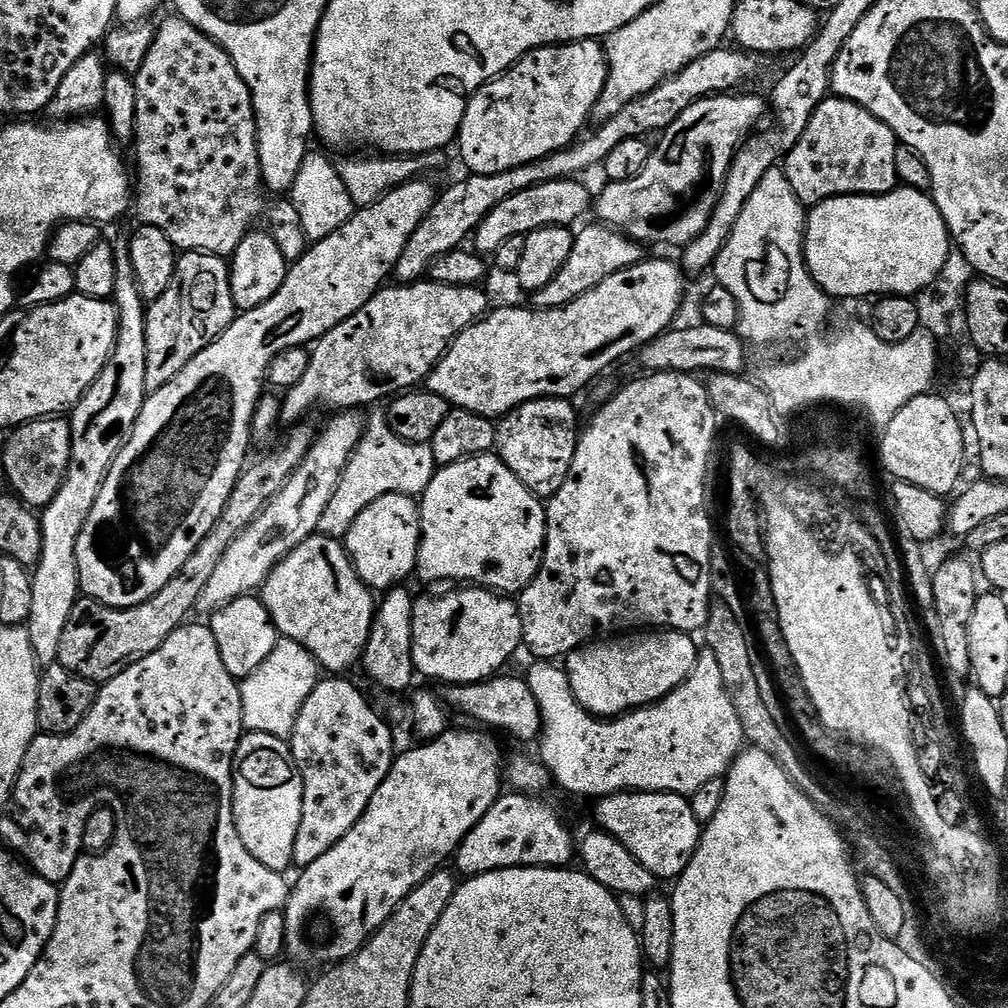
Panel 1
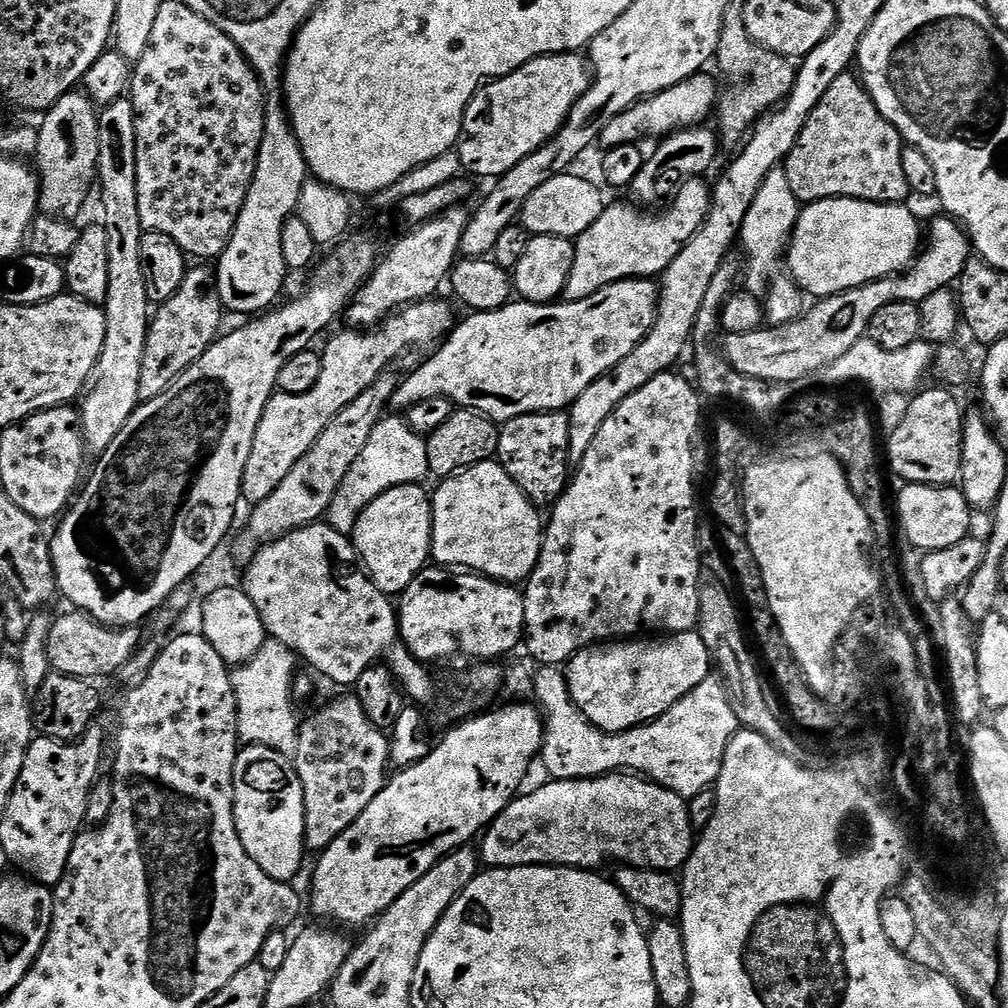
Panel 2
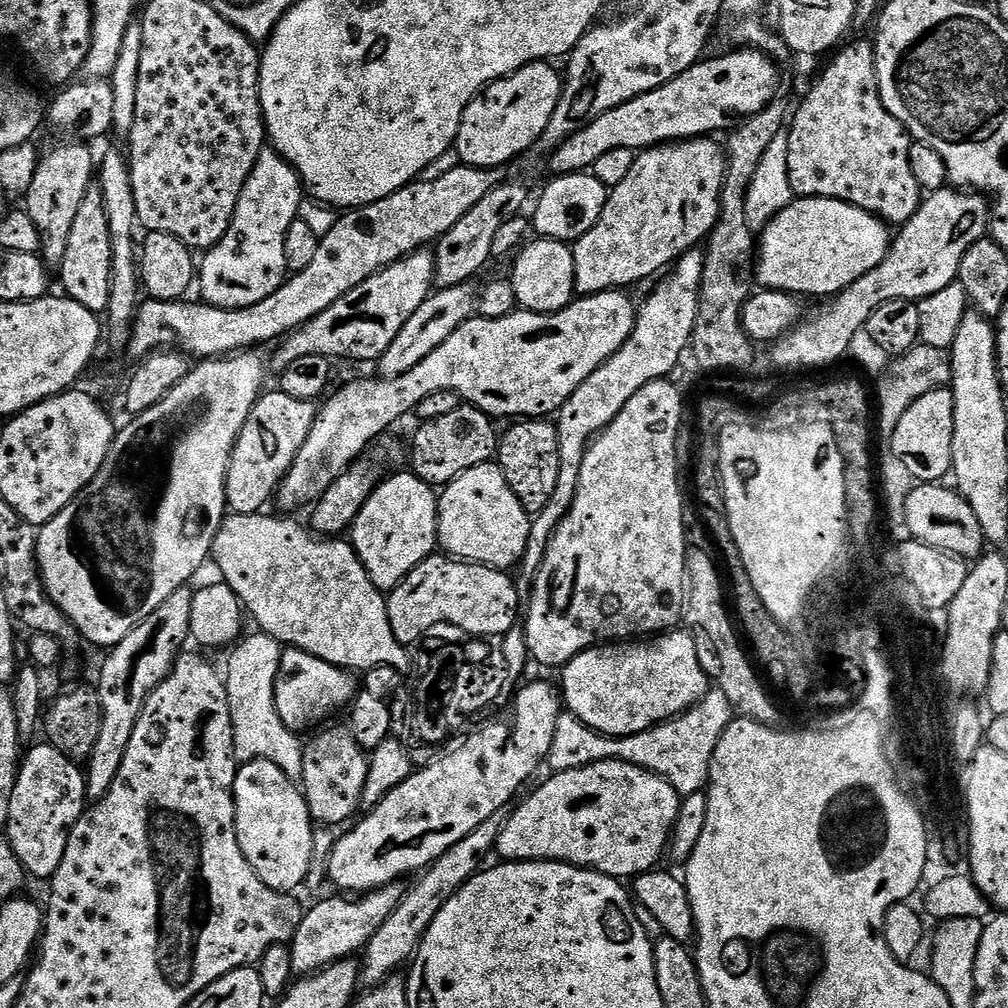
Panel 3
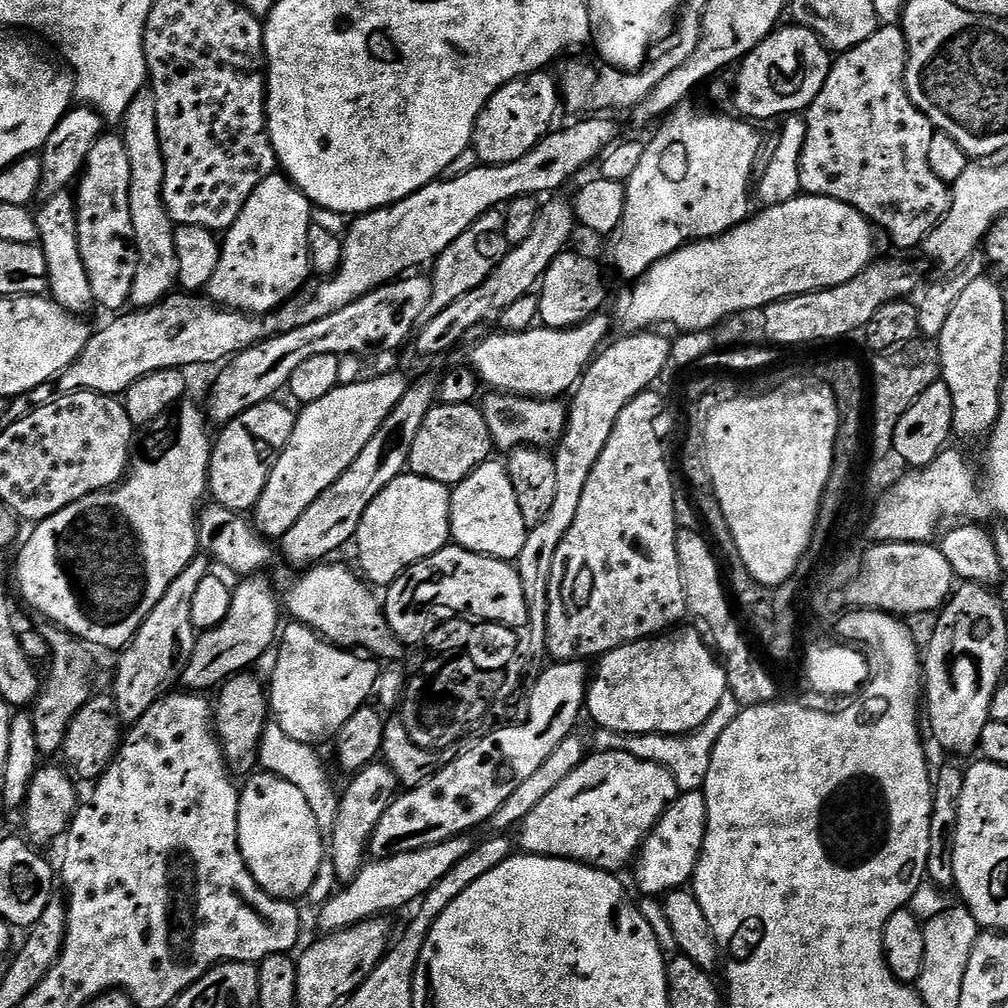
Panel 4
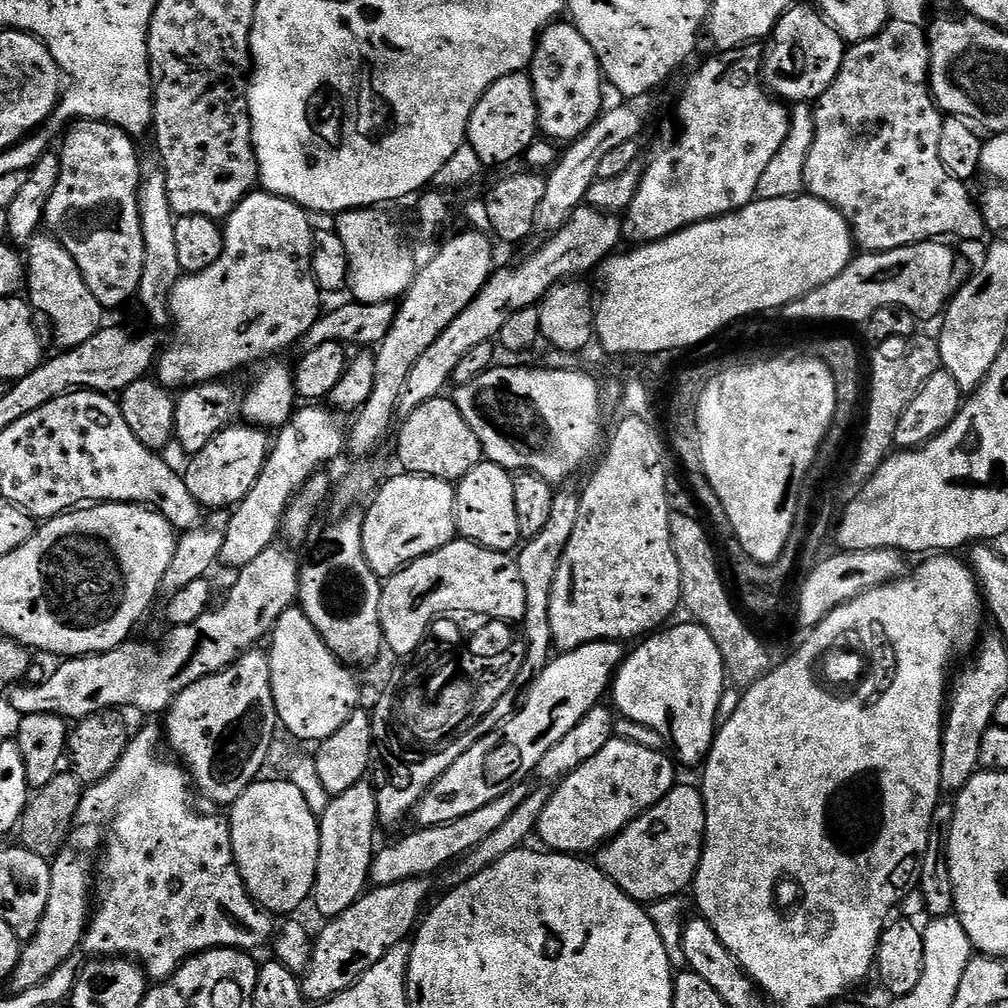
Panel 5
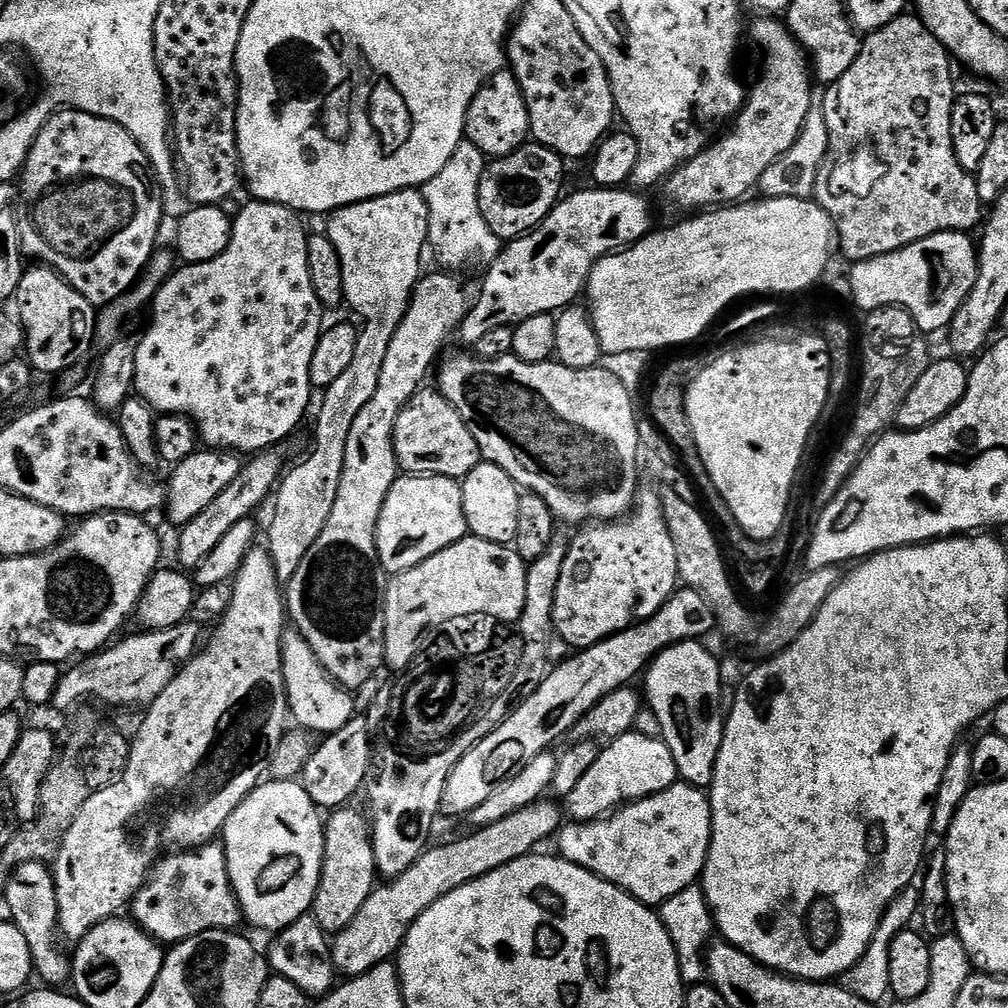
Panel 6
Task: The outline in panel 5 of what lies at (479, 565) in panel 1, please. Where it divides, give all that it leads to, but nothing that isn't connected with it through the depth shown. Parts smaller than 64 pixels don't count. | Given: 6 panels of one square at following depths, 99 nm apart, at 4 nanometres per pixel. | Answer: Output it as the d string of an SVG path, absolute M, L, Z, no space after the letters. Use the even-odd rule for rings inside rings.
M481 462L477 468L470 470L470 474L459 480L455 490L456 530L463 539L472 540L495 552L506 553L511 553L521 543L518 510L514 510L513 473L497 464Z

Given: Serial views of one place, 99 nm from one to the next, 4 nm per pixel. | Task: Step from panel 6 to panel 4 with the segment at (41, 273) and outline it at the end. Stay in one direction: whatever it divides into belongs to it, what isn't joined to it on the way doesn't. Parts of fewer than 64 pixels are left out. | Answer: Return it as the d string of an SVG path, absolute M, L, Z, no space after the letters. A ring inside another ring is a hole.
M64 190L49 195L41 212L35 213L38 247L44 254L48 267L48 286L51 299L61 308L73 314L84 314L88 307L93 307L91 286L77 248L76 206L71 195Z

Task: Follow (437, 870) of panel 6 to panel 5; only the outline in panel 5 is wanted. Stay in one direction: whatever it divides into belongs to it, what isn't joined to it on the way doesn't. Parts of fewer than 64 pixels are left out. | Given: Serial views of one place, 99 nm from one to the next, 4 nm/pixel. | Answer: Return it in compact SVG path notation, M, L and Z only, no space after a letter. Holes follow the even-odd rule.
M421 878L394 882L381 888L373 887L365 891L360 900L350 906L350 910L331 917L310 948L308 971L302 976L305 997L309 1001L323 1002L345 992L359 982L362 974L366 974L374 962L398 946L398 942L409 939L429 903L428 883L427 879Z

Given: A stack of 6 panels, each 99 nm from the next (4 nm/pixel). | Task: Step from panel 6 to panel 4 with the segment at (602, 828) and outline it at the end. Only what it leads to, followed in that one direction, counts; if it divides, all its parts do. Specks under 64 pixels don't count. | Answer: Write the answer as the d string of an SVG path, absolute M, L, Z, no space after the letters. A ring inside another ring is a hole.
M703 791L686 792L677 795L676 801L665 810L660 821L648 831L648 837L644 840L644 845L640 847L640 851L634 861L636 884L641 888L641 893L644 896L663 897L665 894L673 892L676 888L685 887L695 877L696 867L700 861L700 851L704 845L707 825L708 811L706 810Z

